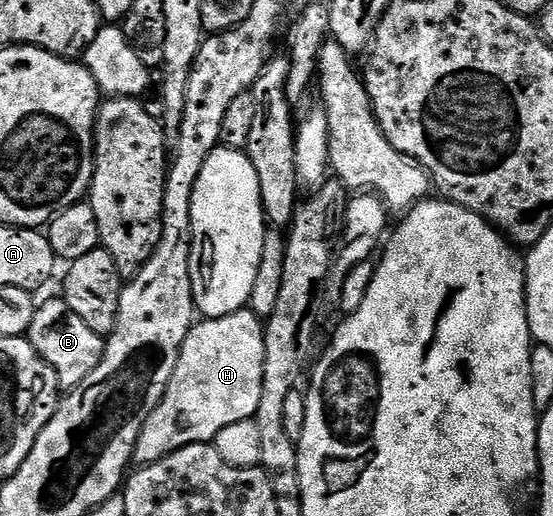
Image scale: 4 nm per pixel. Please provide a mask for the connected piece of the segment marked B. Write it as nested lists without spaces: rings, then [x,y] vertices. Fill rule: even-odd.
[[[63,298],[48,300],[37,307],[26,339],[32,343],[36,353],[56,371],[56,378],[64,390],[75,388],[92,373],[94,366],[98,366],[98,362],[104,357],[106,343],[105,337],[90,330],[90,326],[86,326],[86,322],[82,322],[82,318],[78,318],[78,314],[70,310]]]

